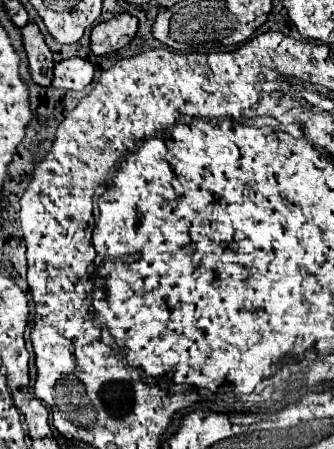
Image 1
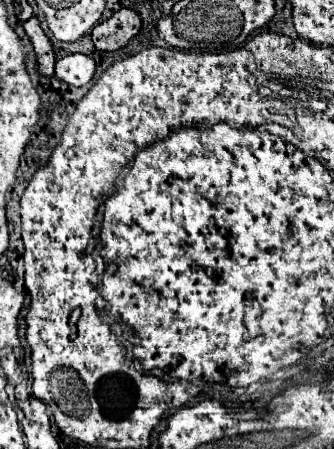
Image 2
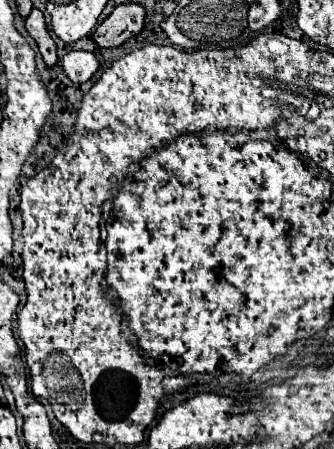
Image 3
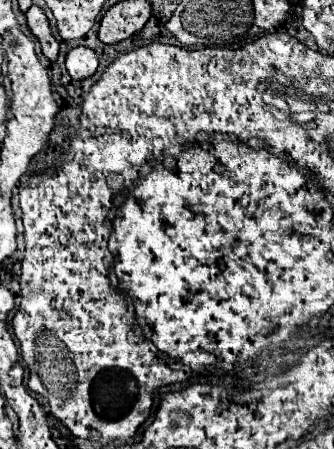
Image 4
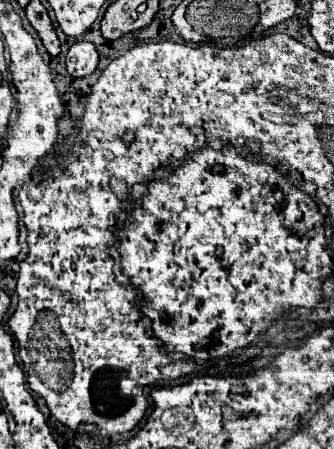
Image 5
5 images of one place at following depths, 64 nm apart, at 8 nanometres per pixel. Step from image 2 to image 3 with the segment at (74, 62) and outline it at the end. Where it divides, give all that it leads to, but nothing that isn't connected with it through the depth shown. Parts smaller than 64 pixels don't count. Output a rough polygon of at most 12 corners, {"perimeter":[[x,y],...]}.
{"perimeter":[[72,50],[62,68],[72,82],[82,84],[98,70],[92,52]]}

